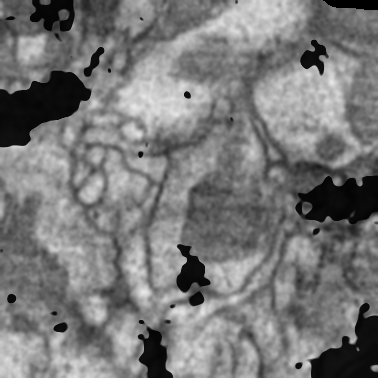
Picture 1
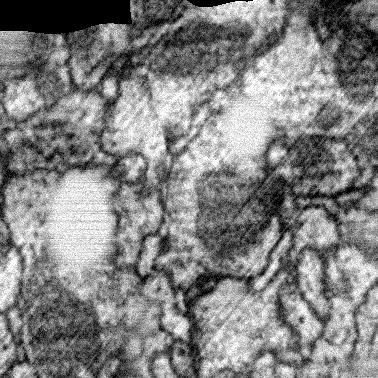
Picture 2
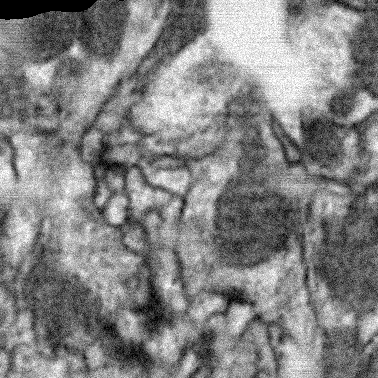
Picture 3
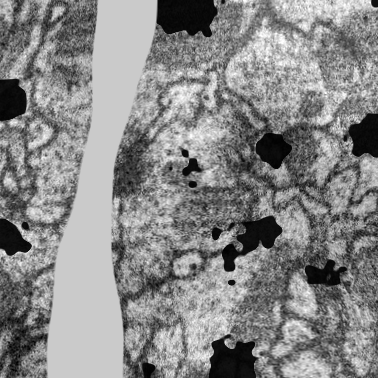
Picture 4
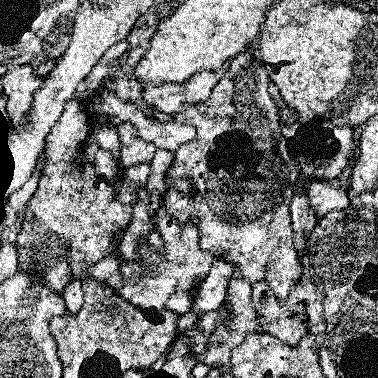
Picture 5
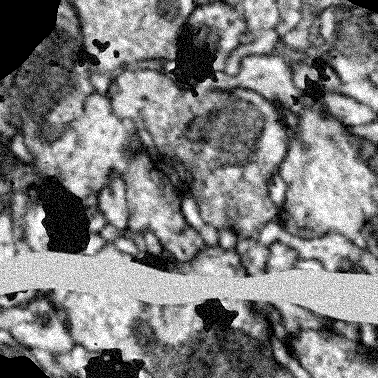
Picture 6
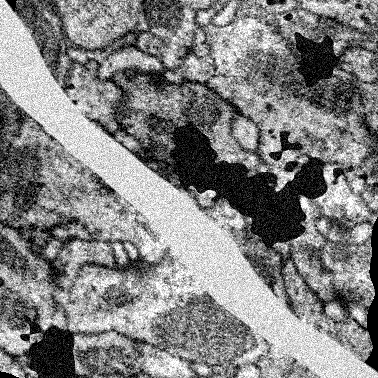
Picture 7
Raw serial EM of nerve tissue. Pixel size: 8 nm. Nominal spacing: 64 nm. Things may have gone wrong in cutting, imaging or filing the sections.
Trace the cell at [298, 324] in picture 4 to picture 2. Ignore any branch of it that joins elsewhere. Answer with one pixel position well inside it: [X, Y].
[301, 317]

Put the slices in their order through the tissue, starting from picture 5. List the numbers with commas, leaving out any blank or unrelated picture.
5, 3, 1, 2, 6, 4, 7

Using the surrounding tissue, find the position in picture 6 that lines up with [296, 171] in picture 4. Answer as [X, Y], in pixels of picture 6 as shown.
[220, 48]

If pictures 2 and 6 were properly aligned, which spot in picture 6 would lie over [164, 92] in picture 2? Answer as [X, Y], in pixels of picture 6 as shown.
[89, 124]

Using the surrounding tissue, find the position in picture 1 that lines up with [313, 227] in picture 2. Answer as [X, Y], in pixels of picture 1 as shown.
[297, 256]

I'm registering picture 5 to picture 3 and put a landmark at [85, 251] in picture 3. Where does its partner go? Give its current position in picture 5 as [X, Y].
[72, 201]

